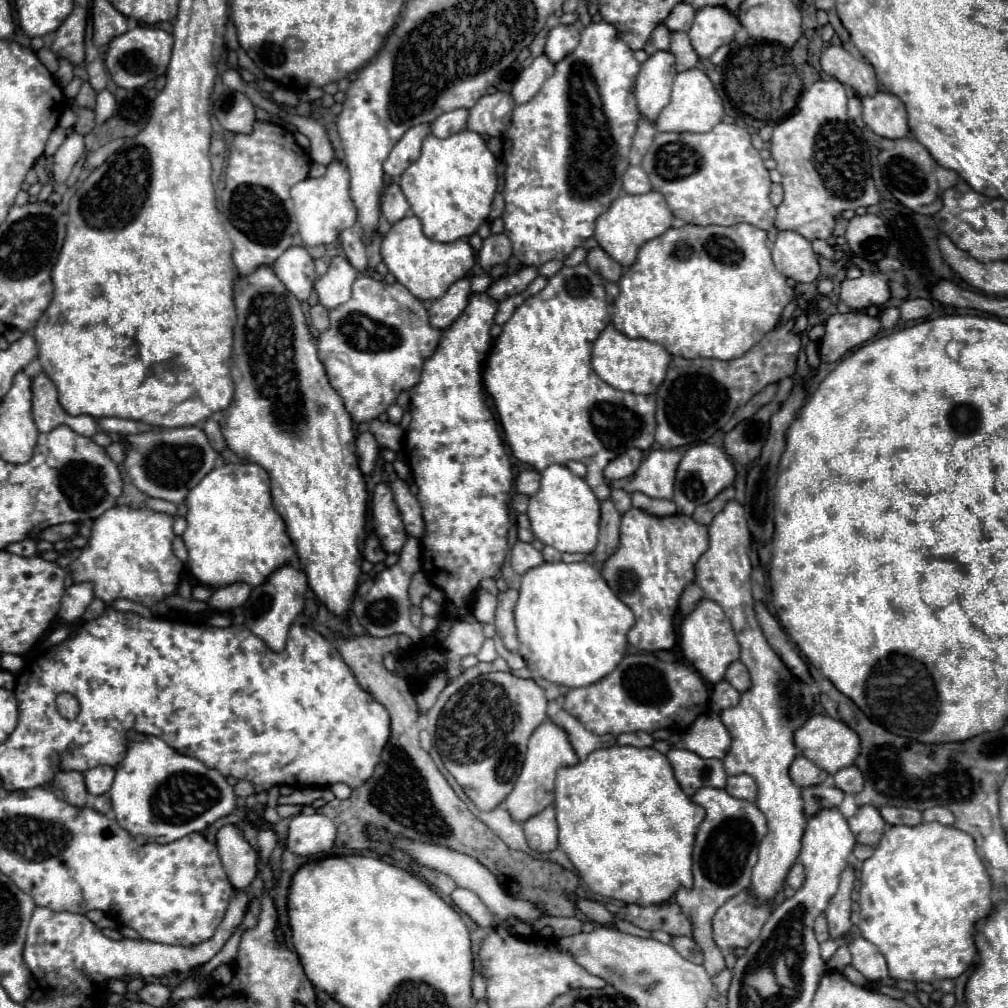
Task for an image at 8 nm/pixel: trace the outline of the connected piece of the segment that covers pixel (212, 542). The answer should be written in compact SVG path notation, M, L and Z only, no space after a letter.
M224 464L208 472L198 486L188 492L186 498L188 528L182 534L188 548L188 568L203 585L212 588L244 582L248 586L260 586L274 570L292 562L294 548L286 536L284 520L276 514L270 498L268 472L256 464Z

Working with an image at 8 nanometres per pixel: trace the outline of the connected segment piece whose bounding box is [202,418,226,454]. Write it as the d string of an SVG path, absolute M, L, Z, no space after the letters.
M208 418L208 420L204 422L202 430L204 430L204 434L208 436L208 440L210 440L212 448L214 448L216 452L220 452L220 454L222 454L222 452L224 452L224 448L226 448L226 442L224 442L224 436L222 436L222 432L220 432L218 422L214 422L212 418Z

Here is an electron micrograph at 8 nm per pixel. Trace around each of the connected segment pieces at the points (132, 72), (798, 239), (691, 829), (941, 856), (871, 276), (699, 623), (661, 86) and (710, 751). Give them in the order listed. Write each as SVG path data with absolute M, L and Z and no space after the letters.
M136 26L120 36L116 36L106 52L106 68L112 74L114 82L122 88L140 88L146 82L162 76L168 68L172 52L172 36L160 28L150 26Z
M792 230L778 232L778 240L774 242L772 250L772 260L784 276L796 282L818 280L818 256L814 254L810 242L802 234L796 234Z
M634 746L596 750L576 766L558 770L554 794L560 848L568 854L580 878L594 894L626 904L654 906L670 902L680 886L692 888L692 846L696 828L704 820L704 808L680 790L664 754L654 748Z
M922 822L918 826L892 826L880 840L878 848L874 850L874 854L864 860L862 870L860 870L860 932L866 940L870 940L872 944L878 946L878 950L884 954L886 962L888 962L888 970L890 976L896 980L910 980L910 982L928 982L928 984L936 984L940 980L946 978L958 978L962 972L968 970L968 966L972 964L974 956L976 956L976 944L974 944L974 926L976 922L984 920L994 908L992 902L992 882L990 876L986 872L986 866L982 862L982 858L976 852L976 844L974 838L968 832L962 832L954 826L944 826L940 822Z
M866 272L856 280L844 280L840 284L840 300L854 308L864 310L868 306L882 306L890 298L888 278L878 272Z
M702 598L698 602L698 606L688 616L682 618L678 632L680 632L680 650L682 650L684 658L700 672L700 676L712 684L724 680L726 668L740 656L740 646L736 642L736 634L730 626L730 620L724 614L724 610L716 602Z
M658 50L646 62L642 62L634 94L640 114L644 114L650 122L654 122L656 114L660 114L660 110L670 102L674 78L674 58L668 50Z
M702 714L684 732L682 744L686 750L700 754L702 758L724 758L730 748L730 734L720 722L718 714Z

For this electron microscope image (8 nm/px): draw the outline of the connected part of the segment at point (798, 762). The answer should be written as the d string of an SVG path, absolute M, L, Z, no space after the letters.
M796 756L790 766L790 778L800 788L820 784L826 776L828 774L824 770L820 770L814 762L808 762L808 758L804 758L804 756Z

